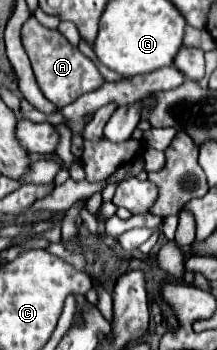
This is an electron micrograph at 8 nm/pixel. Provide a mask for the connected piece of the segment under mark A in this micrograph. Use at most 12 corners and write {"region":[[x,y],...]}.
{"region":[[35,17],[21,27],[39,89],[59,109],[99,89],[97,65]]}

